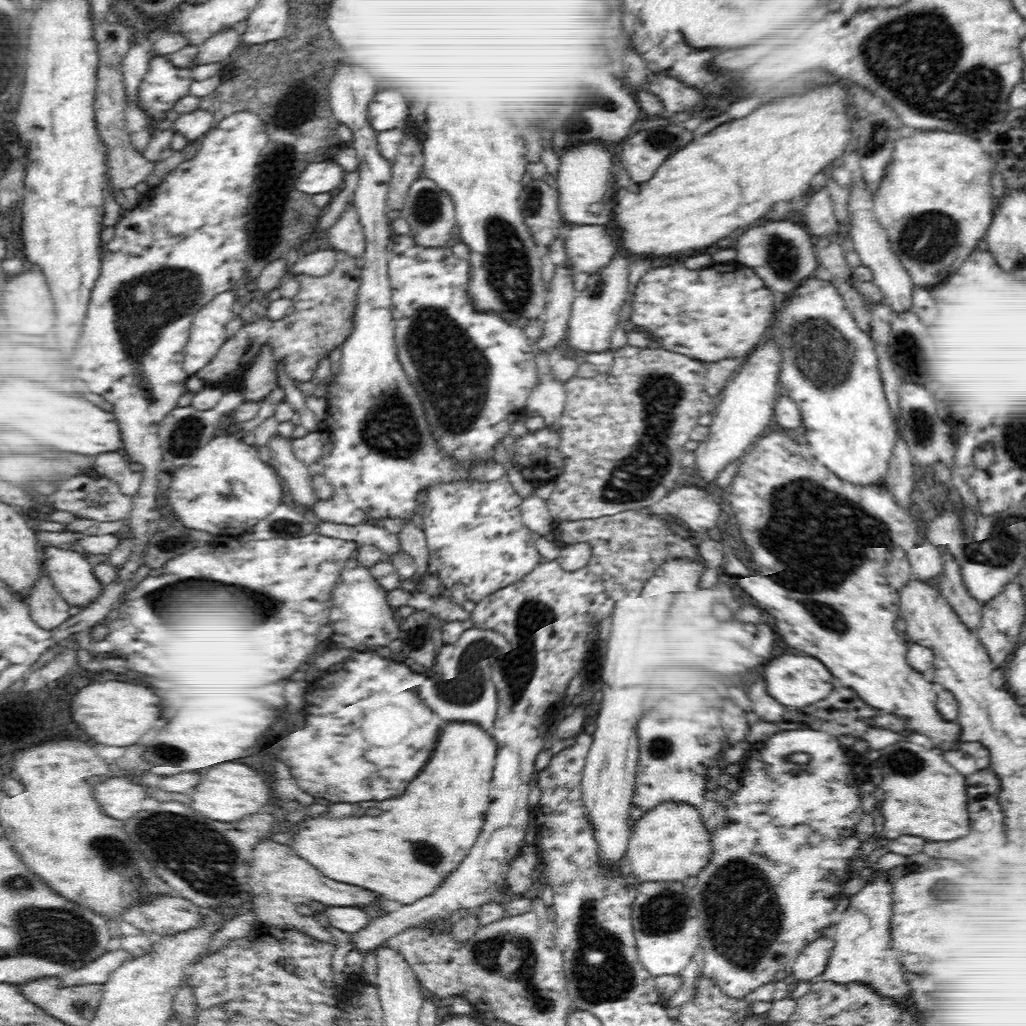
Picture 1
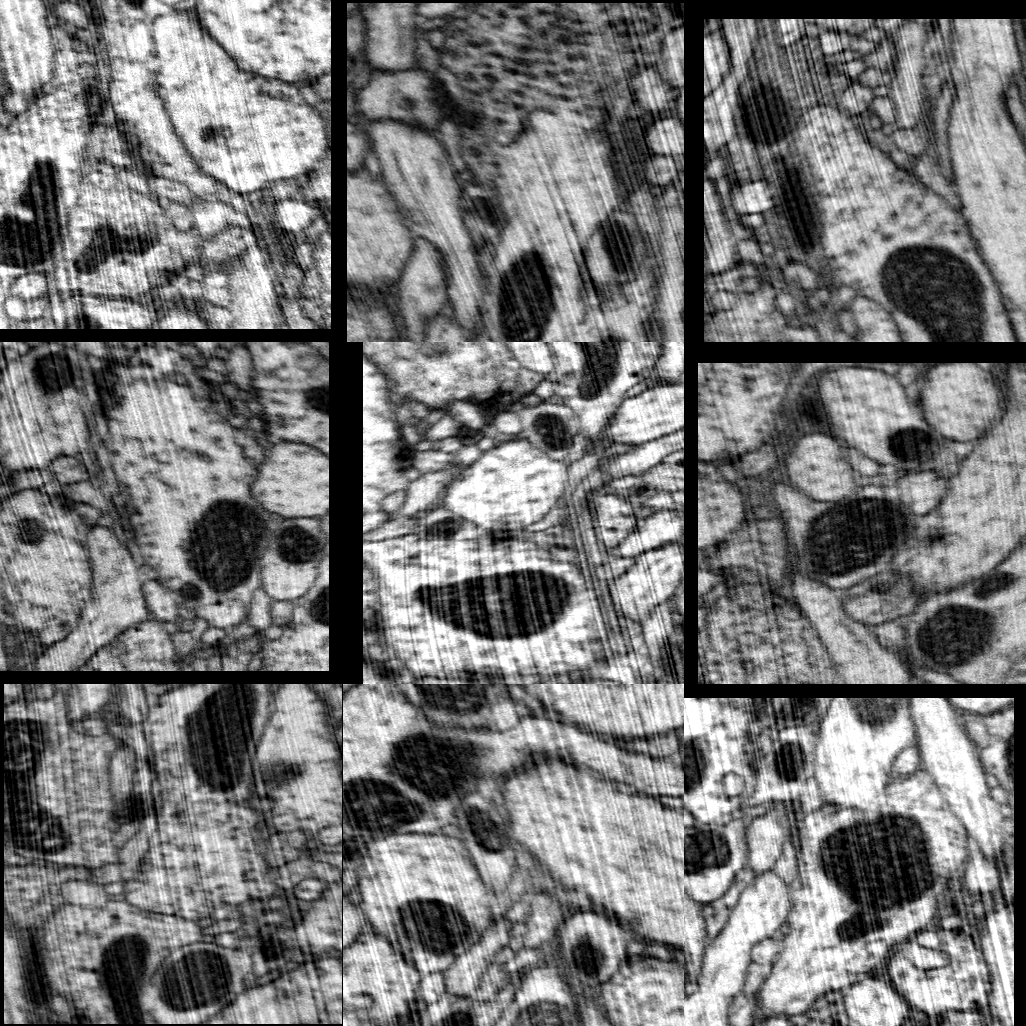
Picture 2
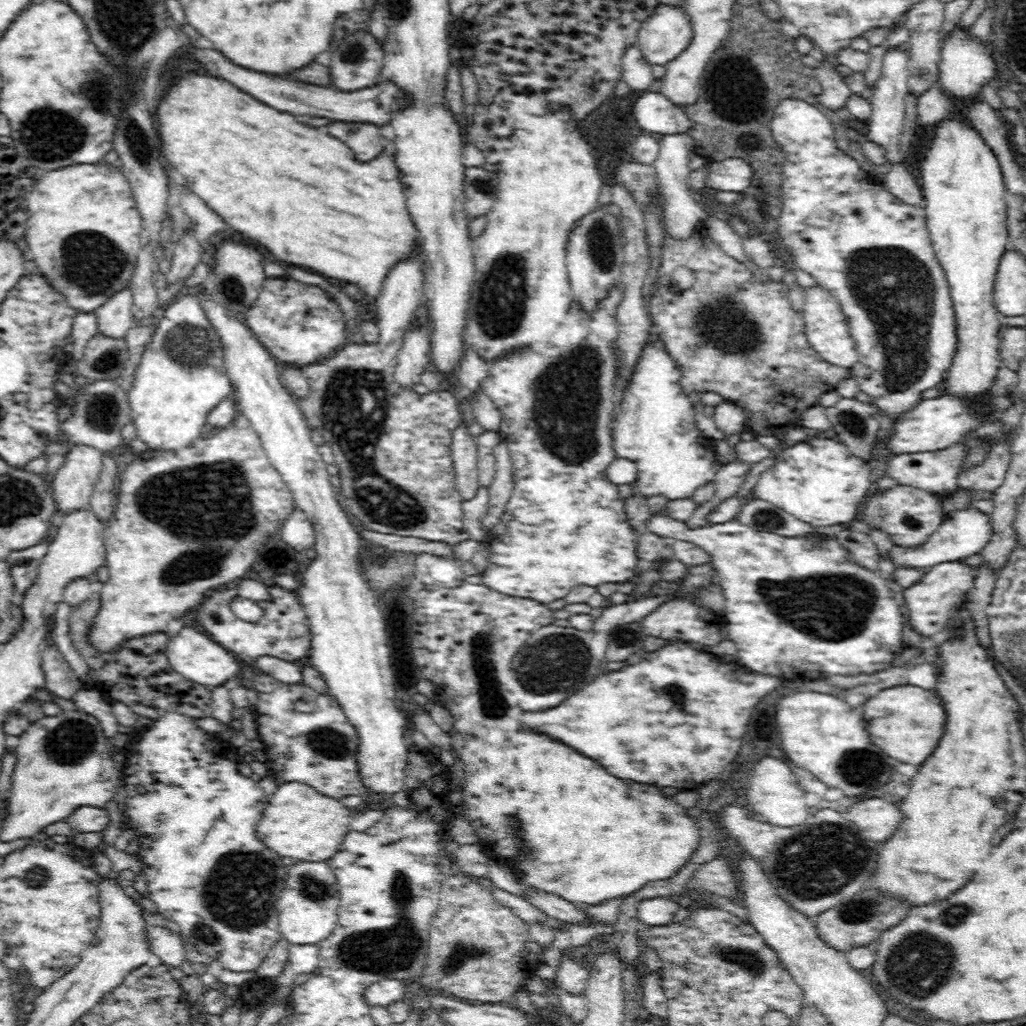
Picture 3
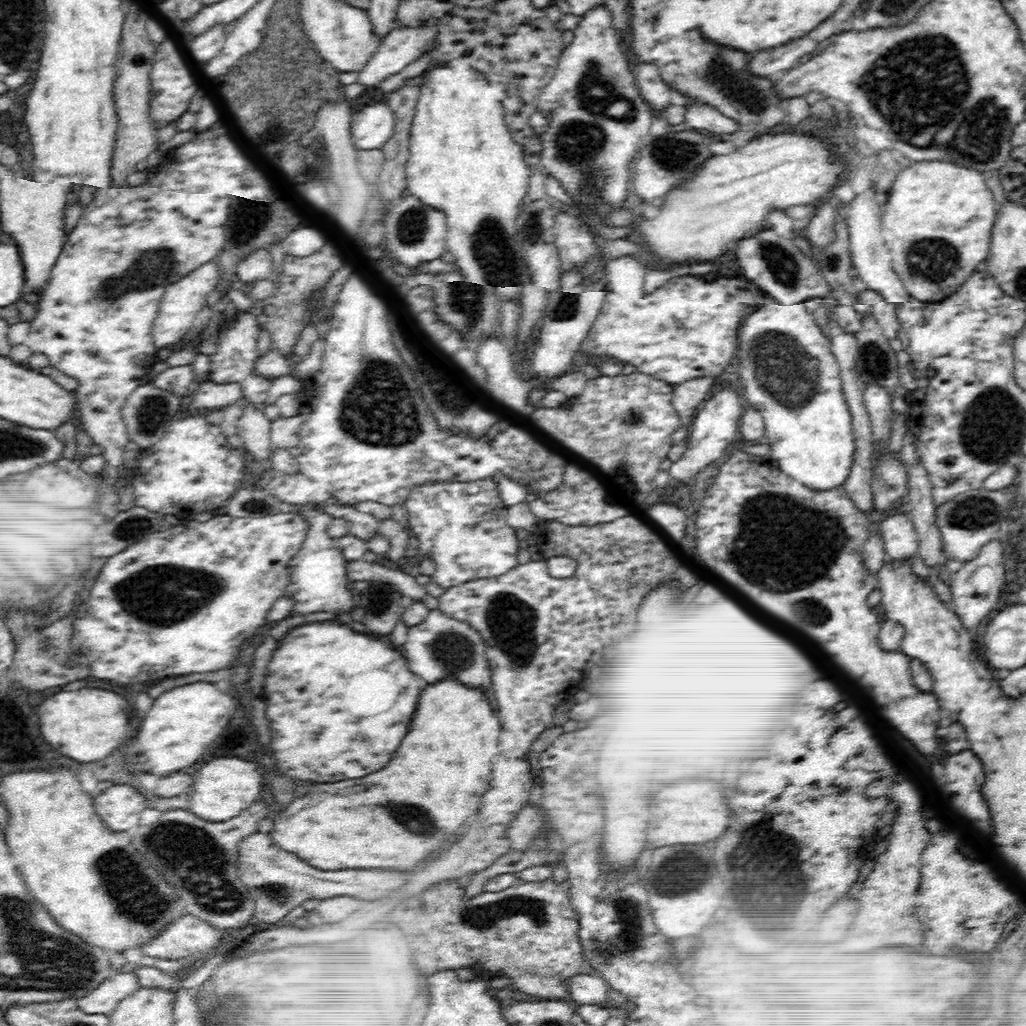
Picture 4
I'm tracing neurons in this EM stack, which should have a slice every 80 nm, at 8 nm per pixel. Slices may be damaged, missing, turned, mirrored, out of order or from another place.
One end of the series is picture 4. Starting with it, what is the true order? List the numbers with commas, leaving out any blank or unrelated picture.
4, 1, 2, 3

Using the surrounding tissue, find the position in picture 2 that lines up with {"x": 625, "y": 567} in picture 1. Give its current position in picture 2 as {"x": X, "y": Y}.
{"x": 31, "y": 908}

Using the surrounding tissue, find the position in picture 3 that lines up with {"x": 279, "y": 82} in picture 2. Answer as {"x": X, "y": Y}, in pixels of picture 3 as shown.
{"x": 661, "y": 790}

